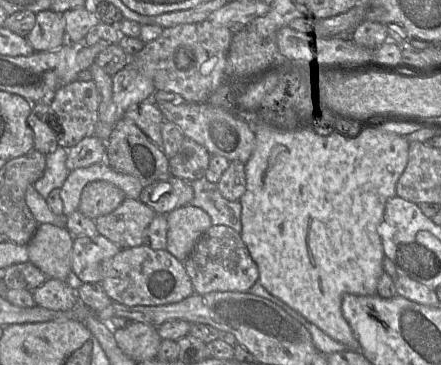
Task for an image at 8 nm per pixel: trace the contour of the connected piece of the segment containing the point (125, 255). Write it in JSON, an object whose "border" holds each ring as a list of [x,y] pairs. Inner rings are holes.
{"border":[[[147,245],[120,250],[101,264],[100,284],[114,302],[126,306],[160,306],[173,304],[195,293],[184,262],[166,249],[153,250]]]}

